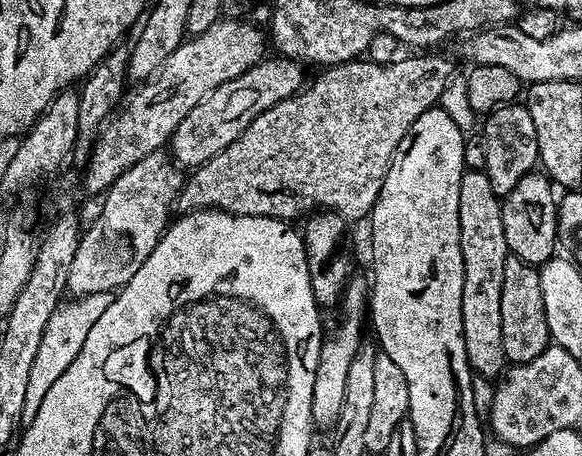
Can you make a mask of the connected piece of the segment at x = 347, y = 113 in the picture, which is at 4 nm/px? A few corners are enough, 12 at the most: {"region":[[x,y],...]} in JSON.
{"region":[[325,68],[193,168],[177,210],[365,220],[452,78]]}

